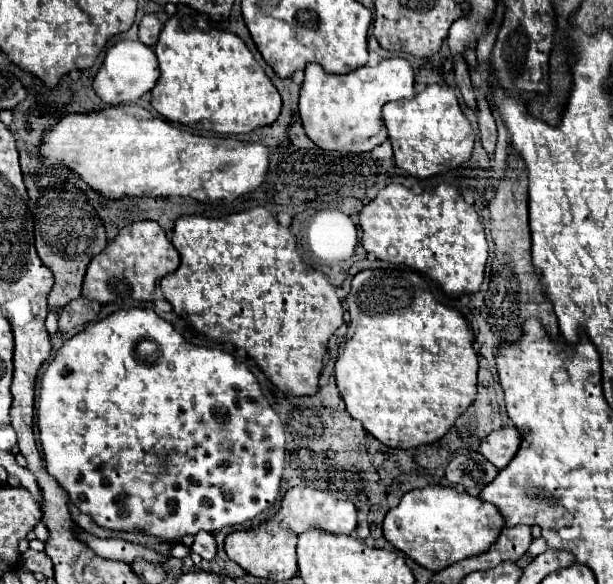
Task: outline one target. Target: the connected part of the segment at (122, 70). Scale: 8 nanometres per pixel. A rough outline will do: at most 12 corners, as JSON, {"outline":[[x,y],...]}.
{"outline":[[118,41],[94,79],[108,105],[132,103],[158,81],[154,51]]}

